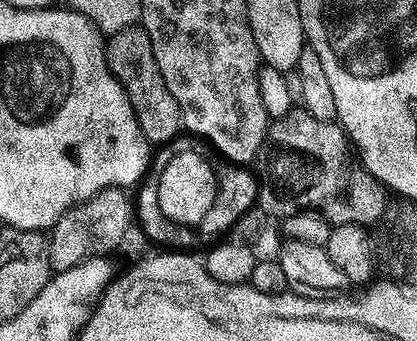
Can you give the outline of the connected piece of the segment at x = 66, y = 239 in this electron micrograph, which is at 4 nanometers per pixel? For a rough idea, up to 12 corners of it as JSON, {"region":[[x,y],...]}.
{"region":[[127,189],[71,206],[50,230],[53,271],[111,255],[131,226]]}

